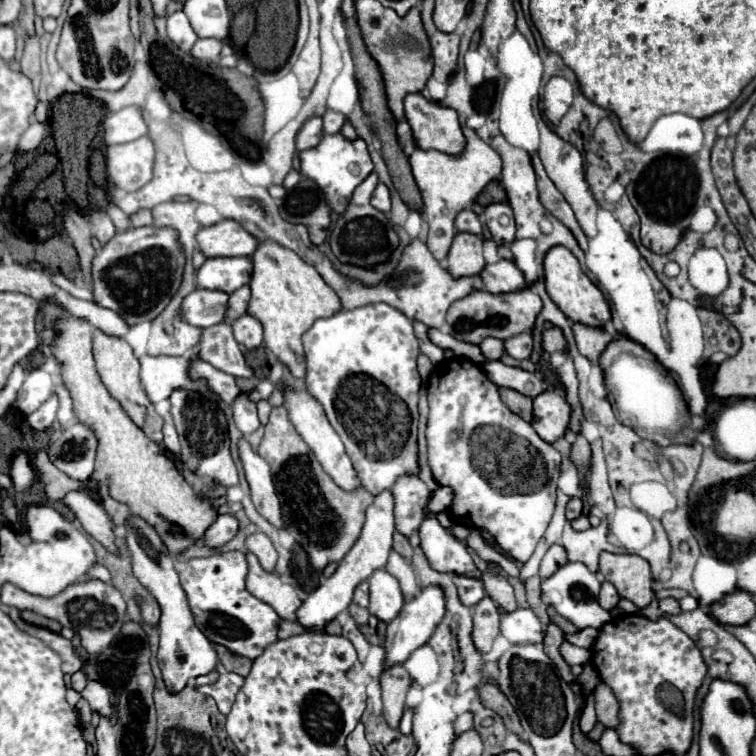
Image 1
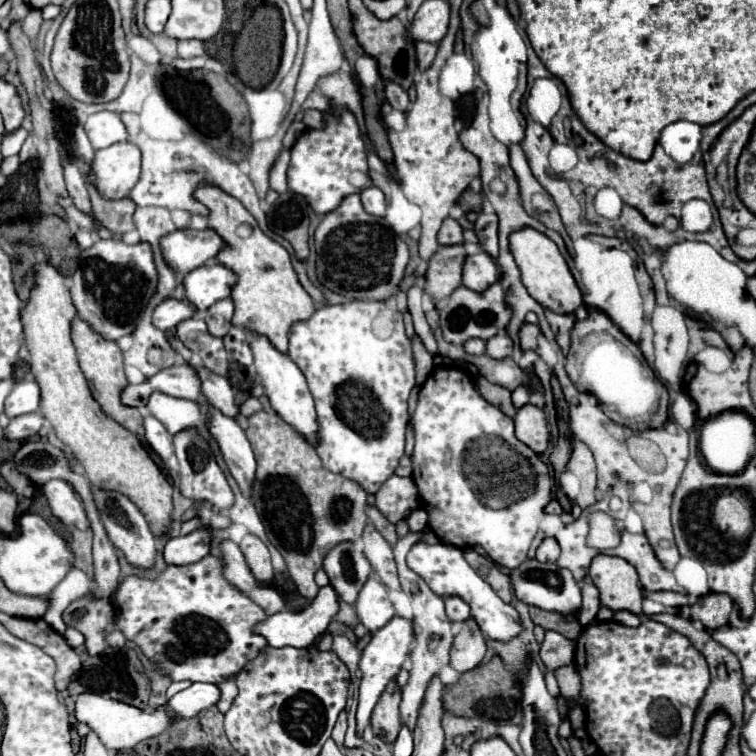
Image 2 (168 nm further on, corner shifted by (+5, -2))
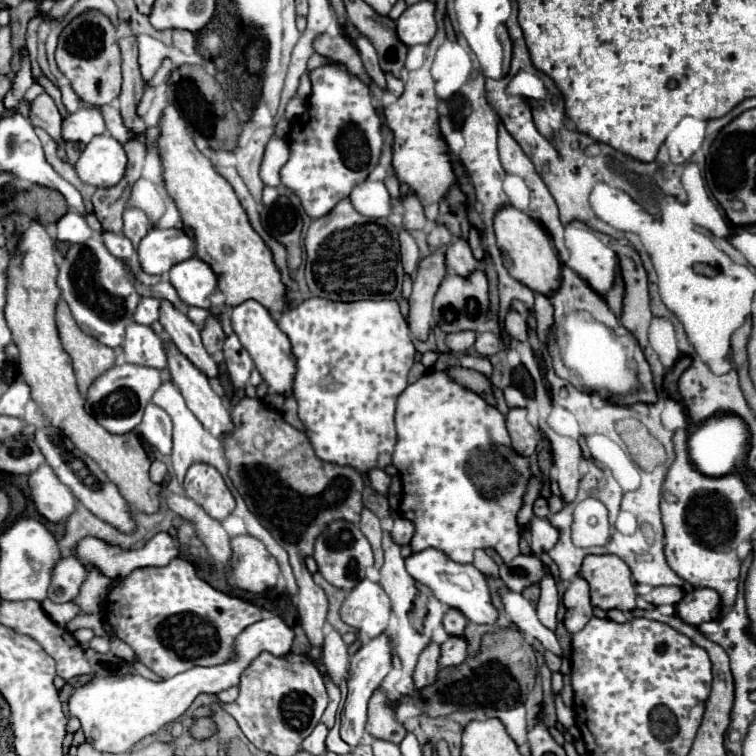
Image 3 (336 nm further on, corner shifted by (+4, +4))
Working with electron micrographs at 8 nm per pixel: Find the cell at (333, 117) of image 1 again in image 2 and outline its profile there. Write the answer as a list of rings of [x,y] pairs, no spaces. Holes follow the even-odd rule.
[[[307,111],[305,113],[305,125],[307,129],[323,129],[323,113],[321,111]]]

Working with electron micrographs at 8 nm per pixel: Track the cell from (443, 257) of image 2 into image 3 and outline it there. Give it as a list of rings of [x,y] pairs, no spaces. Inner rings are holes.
[[[434,251],[430,257],[418,263],[418,271],[416,271],[418,279],[414,279],[412,295],[408,299],[410,303],[408,327],[410,333],[420,341],[426,341],[432,329],[432,299],[444,275],[446,275],[446,265],[444,265],[444,253],[440,251]]]

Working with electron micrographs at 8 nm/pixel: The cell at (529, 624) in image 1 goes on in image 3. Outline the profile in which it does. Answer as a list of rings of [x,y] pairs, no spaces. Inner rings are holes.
[[[424,549],[424,551],[414,553],[406,559],[406,569],[408,569],[410,577],[414,577],[422,585],[426,585],[440,603],[444,603],[452,609],[458,609],[460,613],[466,615],[468,621],[494,623],[498,619],[498,613],[490,601],[490,589],[486,585],[486,579],[474,565],[454,563],[438,549]]]

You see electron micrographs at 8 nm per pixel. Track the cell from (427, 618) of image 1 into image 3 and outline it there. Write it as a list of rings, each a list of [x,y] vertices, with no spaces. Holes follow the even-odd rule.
[[[380,635],[372,641],[368,641],[366,645],[362,645],[358,649],[358,653],[350,659],[350,677],[348,677],[348,697],[344,703],[344,709],[340,713],[340,737],[342,741],[346,741],[350,747],[356,747],[364,735],[364,723],[366,723],[366,705],[368,699],[372,697],[374,689],[382,683],[382,679],[386,677],[386,673],[392,667],[392,653],[390,653],[390,643],[386,639],[386,635]]]

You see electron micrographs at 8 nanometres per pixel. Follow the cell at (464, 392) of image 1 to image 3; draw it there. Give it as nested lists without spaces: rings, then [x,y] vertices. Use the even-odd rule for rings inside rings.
[[[430,371],[406,385],[404,393],[400,393],[396,405],[396,431],[398,441],[392,453],[392,465],[402,479],[400,515],[414,523],[414,537],[410,541],[412,553],[434,547],[456,563],[472,563],[472,553],[488,547],[496,549],[506,563],[520,555],[516,513],[530,479],[530,465],[526,457],[514,453],[504,415],[480,395],[452,381],[444,371]]]

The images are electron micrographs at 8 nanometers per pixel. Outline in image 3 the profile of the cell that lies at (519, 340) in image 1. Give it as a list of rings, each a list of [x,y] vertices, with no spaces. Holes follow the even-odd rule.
[[[480,333],[480,335],[476,337],[474,349],[476,349],[480,355],[490,357],[490,355],[498,353],[498,349],[500,349],[500,339],[498,339],[498,335],[494,335],[494,333]]]

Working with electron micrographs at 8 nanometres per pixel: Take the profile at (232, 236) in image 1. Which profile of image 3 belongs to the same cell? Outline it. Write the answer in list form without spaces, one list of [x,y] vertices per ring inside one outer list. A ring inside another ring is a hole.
[[[154,227],[138,245],[140,267],[150,275],[162,275],[192,255],[192,239],[182,229]]]

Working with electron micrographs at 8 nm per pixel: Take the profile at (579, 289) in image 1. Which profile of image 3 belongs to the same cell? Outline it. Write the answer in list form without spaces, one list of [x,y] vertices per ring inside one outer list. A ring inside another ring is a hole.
[[[504,205],[504,209],[500,209],[500,213],[496,213],[494,217],[494,235],[496,235],[496,245],[504,259],[504,267],[516,281],[542,295],[558,289],[560,259],[546,231],[532,217],[528,217],[524,211],[512,205]]]

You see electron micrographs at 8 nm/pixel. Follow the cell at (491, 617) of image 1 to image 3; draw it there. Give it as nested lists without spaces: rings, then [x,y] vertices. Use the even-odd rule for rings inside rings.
[[[450,637],[440,647],[440,667],[454,667],[460,665],[468,657],[464,637]]]

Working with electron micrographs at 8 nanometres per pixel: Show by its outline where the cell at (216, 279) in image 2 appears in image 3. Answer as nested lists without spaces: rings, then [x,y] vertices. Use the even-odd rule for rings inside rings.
[[[190,257],[188,261],[176,263],[170,269],[170,283],[174,285],[182,303],[210,309],[208,295],[216,289],[216,275],[202,259]]]

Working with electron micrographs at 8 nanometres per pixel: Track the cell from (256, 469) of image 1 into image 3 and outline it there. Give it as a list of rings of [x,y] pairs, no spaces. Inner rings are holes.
[[[166,341],[166,343],[164,343],[164,349],[166,349],[166,357],[168,357],[168,371],[170,371],[172,383],[180,389],[180,393],[182,393],[186,405],[190,407],[190,411],[198,417],[198,421],[200,421],[214,437],[222,439],[226,433],[230,433],[230,431],[234,429],[232,419],[230,419],[230,411],[224,407],[222,399],[212,391],[212,387],[210,387],[210,383],[208,383],[208,377],[206,377],[200,369],[196,369],[196,367],[192,365],[192,361],[188,361],[188,357],[184,357],[184,355],[176,349],[176,345],[174,345],[172,341]]]

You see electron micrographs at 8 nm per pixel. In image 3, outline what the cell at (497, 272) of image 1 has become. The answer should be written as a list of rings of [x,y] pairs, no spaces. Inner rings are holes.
[[[454,239],[448,245],[444,253],[444,261],[446,261],[446,269],[454,271],[460,277],[468,277],[478,267],[478,261],[472,257],[470,247],[464,239]]]

